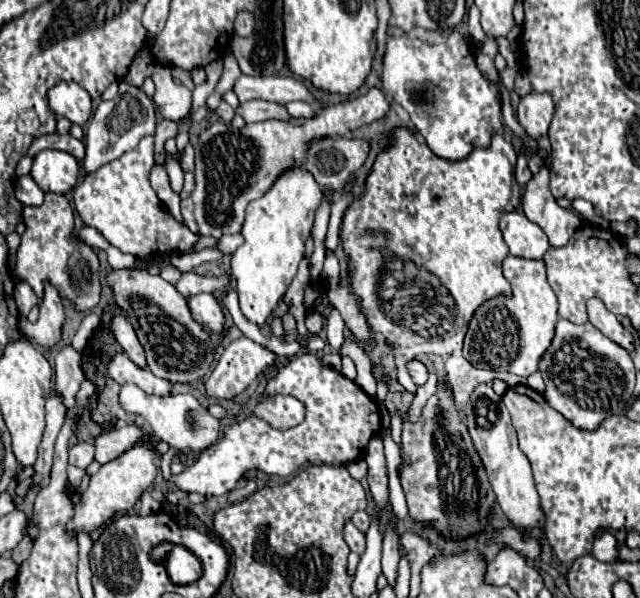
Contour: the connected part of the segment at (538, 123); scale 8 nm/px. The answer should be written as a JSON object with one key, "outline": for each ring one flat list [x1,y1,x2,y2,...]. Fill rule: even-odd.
{"outline":[[529,93,517,105,517,119,529,137,537,139,549,131,553,119,551,93]]}

